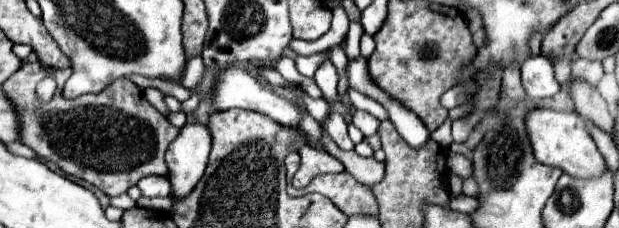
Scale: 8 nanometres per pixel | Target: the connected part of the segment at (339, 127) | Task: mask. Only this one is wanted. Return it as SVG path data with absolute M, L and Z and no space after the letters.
M332 112L328 116L328 120L324 122L324 128L328 130L328 134L332 136L332 140L338 144L340 150L354 150L354 142L350 140L348 136L348 128L346 128L346 122L340 114Z

